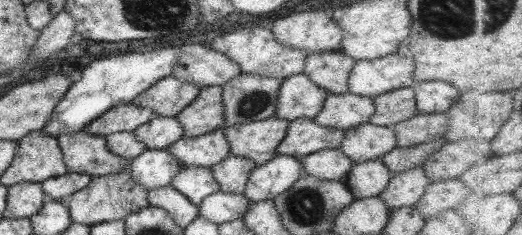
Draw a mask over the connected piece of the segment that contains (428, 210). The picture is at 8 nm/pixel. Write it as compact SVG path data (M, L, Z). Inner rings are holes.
M458 177L438 183L430 182L414 207L424 219L428 219L456 206L466 195L470 195L470 191Z

